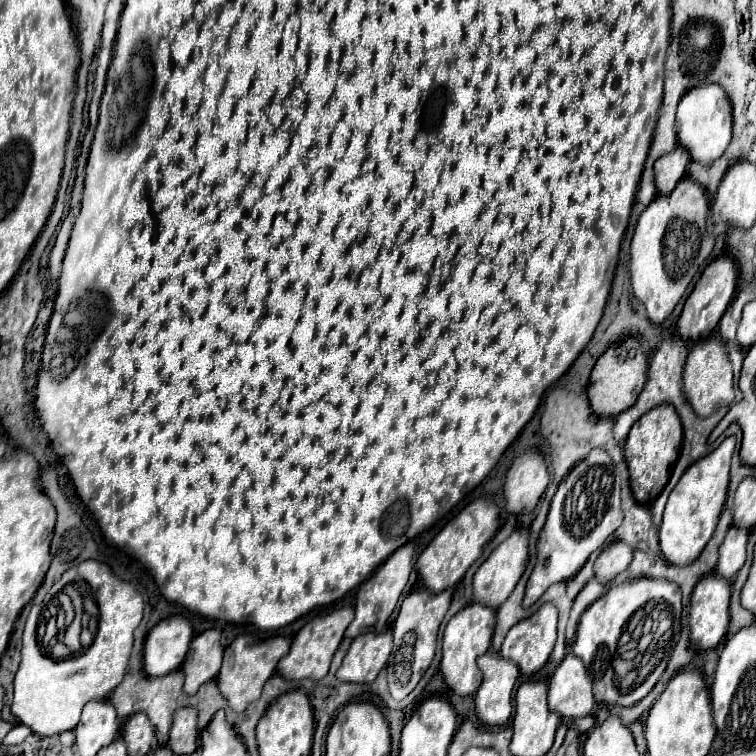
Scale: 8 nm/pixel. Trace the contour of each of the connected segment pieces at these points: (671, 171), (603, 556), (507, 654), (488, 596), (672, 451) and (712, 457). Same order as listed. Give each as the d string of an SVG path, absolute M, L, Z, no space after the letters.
M677 146L655 162L655 184L659 194L669 194L675 188L675 184L685 176L689 162L691 156L683 146Z
M615 540L611 542L595 560L595 576L599 582L607 584L611 578L615 578L619 572L623 572L633 558L633 550L629 544Z
M543 604L535 614L515 624L501 646L501 656L515 662L525 676L533 676L547 662L557 632L557 608Z
M519 526L507 540L503 540L491 554L489 558L479 566L479 570L473 576L473 596L477 602L487 604L491 608L499 608L503 600L511 594L515 584L519 582L521 574L525 572L529 560L529 530Z
M661 404L661 406L651 408L631 428L623 450L625 450L625 460L629 466L629 480L631 480L633 498L637 502L649 504L659 496L659 492L667 484L669 474L673 470L673 464L679 456L681 438L683 438L681 420L679 420L675 408L669 404Z
M727 436L711 454L693 462L683 472L677 486L671 490L663 512L663 522L659 526L659 544L663 556L667 556L667 562L687 566L699 556L699 552L709 542L725 504L733 450L735 450L735 436Z

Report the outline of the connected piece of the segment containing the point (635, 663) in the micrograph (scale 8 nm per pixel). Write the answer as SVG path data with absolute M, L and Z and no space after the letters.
M631 578L621 584L611 584L607 594L597 598L581 616L573 654L579 656L593 678L593 694L597 702L605 704L619 704L619 706L633 706L641 698L647 696L647 692L655 686L659 676L663 674L667 666L667 658L671 650L675 648L681 632L681 592L675 582L669 582L665 578Z

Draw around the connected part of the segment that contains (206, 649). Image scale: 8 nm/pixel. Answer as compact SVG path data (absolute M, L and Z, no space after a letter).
M211 628L195 636L189 646L187 658L183 662L183 672L185 672L183 690L187 694L195 694L203 682L213 680L221 668L221 658L223 658L223 646L219 630Z

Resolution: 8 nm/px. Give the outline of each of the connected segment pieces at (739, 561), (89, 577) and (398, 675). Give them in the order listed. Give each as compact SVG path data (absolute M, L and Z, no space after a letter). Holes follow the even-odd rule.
M731 526L721 548L719 548L719 562L715 572L727 580L731 580L741 566L745 564L745 546L747 546L747 536L749 530L739 528L739 526Z
M85 560L67 568L63 576L53 584L51 594L59 590L71 596L77 614L89 614L89 630L95 630L95 636L89 648L79 658L51 660L39 650L37 640L33 640L37 622L33 622L33 616L27 618L23 630L21 664L13 680L15 692L11 712L19 718L21 724L29 726L39 736L53 736L75 728L81 716L81 708L89 700L107 698L115 690L129 666L133 632L143 618L141 594L133 584L115 576L111 566L105 562ZM87 602L97 602L97 606L87 606Z
M419 588L403 598L403 604L399 608L399 616L393 624L395 640L393 640L391 658L387 662L389 692L395 700L405 698L417 686L417 682L421 680L421 676L429 668L429 664L435 656L435 648L437 648L437 630L439 630L439 624L445 616L449 604L451 604L451 596L453 596L453 588L447 588L439 594L435 594L427 588Z

